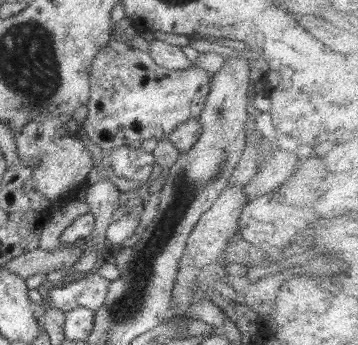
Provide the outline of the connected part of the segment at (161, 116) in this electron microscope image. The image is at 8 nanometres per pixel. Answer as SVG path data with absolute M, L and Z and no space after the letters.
M111 40L94 56L90 67L90 97L88 115L84 120L83 133L96 143L101 150L115 150L132 144L135 140L155 138L157 141L168 140L169 134L183 122L197 116L203 111L206 96L210 93L210 74L205 68L196 64L182 70L169 69L154 63L148 53L131 47L124 40Z

